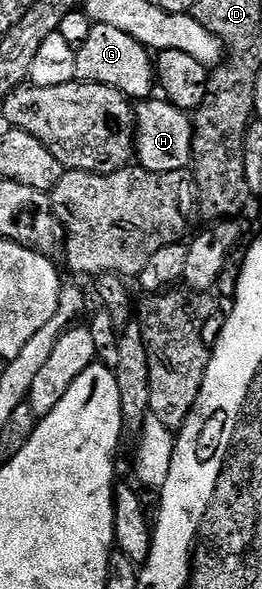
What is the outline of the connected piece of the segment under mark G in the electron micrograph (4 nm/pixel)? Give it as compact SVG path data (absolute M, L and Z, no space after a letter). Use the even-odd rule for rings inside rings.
M97 24L77 50L77 78L82 82L113 86L122 90L130 100L148 100L154 97L155 83L159 77L149 47L119 28Z

